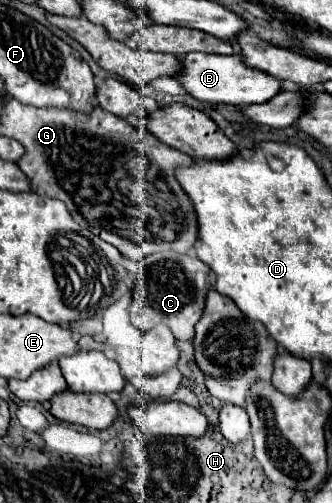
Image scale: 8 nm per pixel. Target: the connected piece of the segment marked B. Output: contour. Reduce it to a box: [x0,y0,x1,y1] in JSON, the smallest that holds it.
[180,52,282,106]

